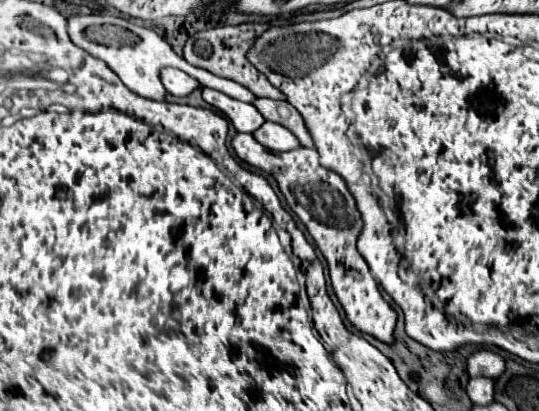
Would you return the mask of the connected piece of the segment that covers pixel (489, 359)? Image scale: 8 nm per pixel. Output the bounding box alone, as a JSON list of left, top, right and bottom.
[466,349,504,379]

